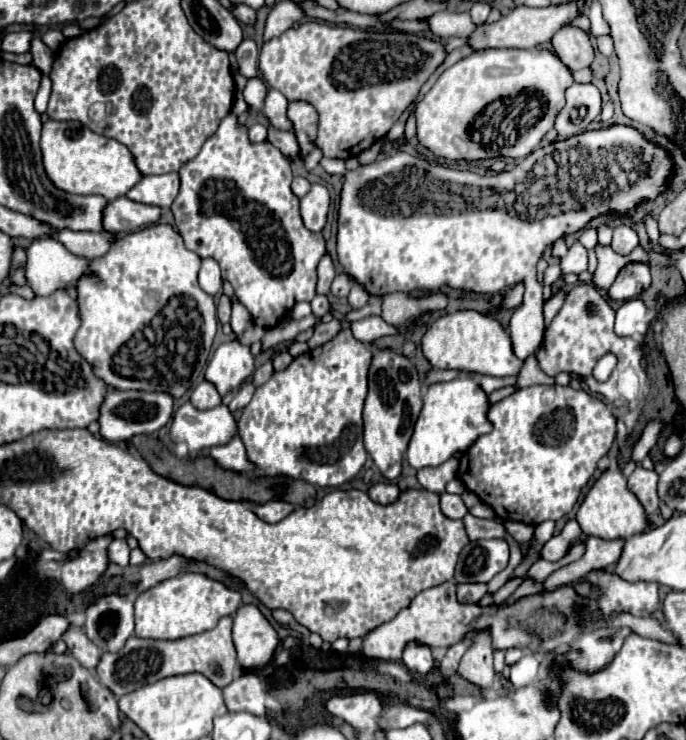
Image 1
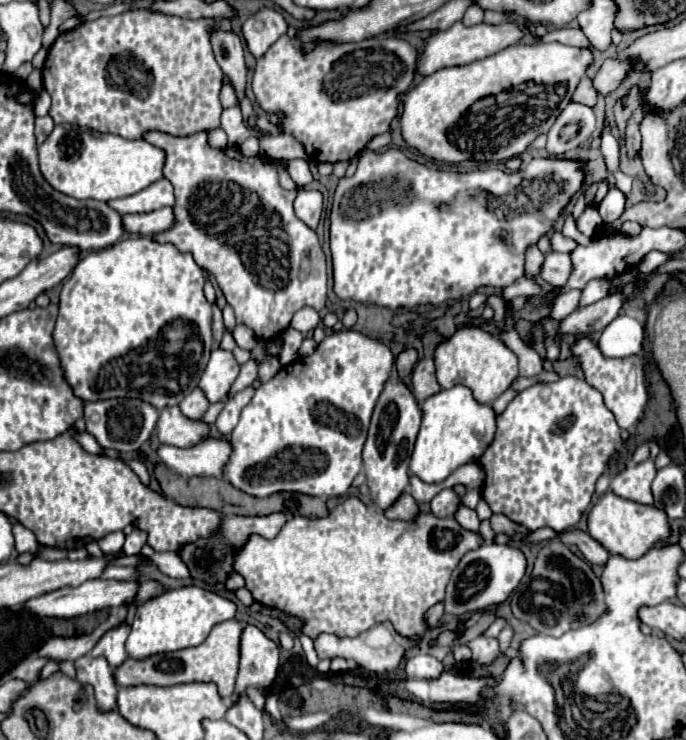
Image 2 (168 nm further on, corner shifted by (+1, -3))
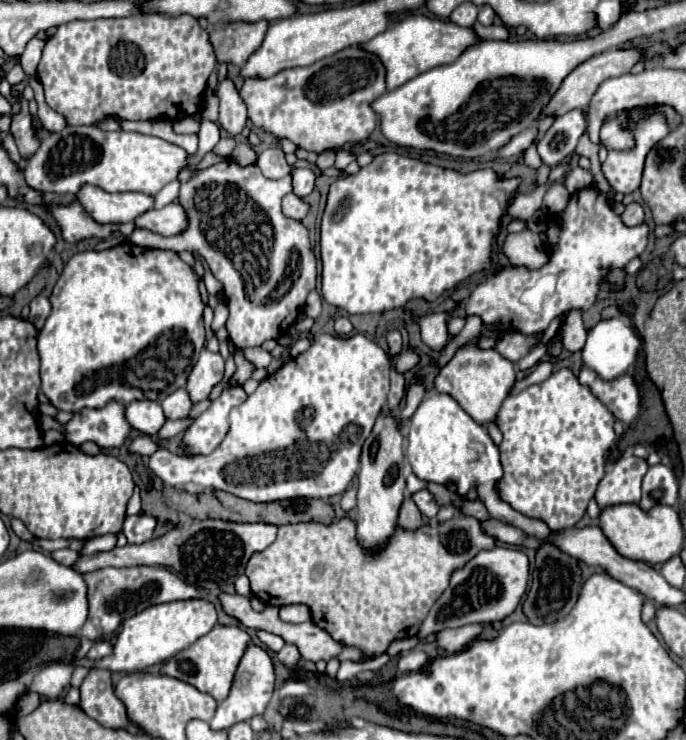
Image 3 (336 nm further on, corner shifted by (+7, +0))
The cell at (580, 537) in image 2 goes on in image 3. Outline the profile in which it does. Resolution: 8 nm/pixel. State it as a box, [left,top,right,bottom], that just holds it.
[406,392,554,540]

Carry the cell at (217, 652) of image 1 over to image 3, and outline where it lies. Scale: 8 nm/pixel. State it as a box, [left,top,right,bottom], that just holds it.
[160,624,250,702]

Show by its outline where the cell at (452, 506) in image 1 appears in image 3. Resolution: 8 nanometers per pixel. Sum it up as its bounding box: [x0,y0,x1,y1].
[412,490,440,518]

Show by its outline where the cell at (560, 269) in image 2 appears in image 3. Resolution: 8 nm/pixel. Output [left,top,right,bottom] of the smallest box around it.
[504,230,550,270]

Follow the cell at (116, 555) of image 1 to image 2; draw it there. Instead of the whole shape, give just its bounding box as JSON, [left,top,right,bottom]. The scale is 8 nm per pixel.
[122,529,148,555]

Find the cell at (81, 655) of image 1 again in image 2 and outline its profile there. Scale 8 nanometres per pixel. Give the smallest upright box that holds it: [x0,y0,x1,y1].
[76,655,116,713]

